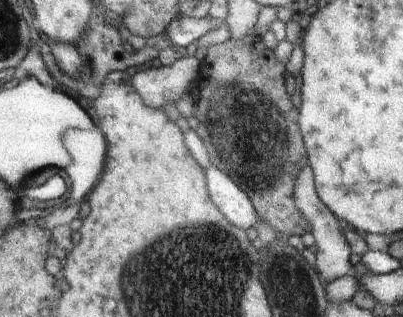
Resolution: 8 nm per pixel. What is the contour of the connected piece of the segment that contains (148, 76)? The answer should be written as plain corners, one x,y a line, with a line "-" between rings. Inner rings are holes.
196,57
174,58
162,67
139,67
131,77
131,87
140,95
144,105
161,109
170,102
177,102
196,80
201,61

